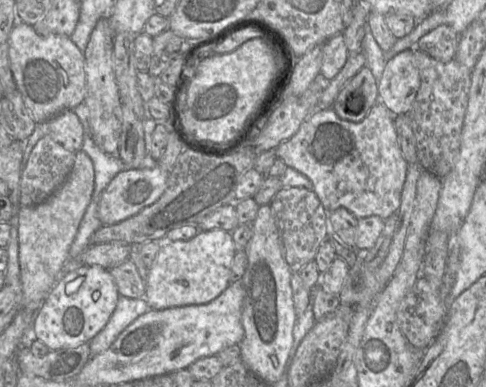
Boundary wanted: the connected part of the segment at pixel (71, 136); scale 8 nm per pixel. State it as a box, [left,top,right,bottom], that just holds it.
[37,110,83,152]

